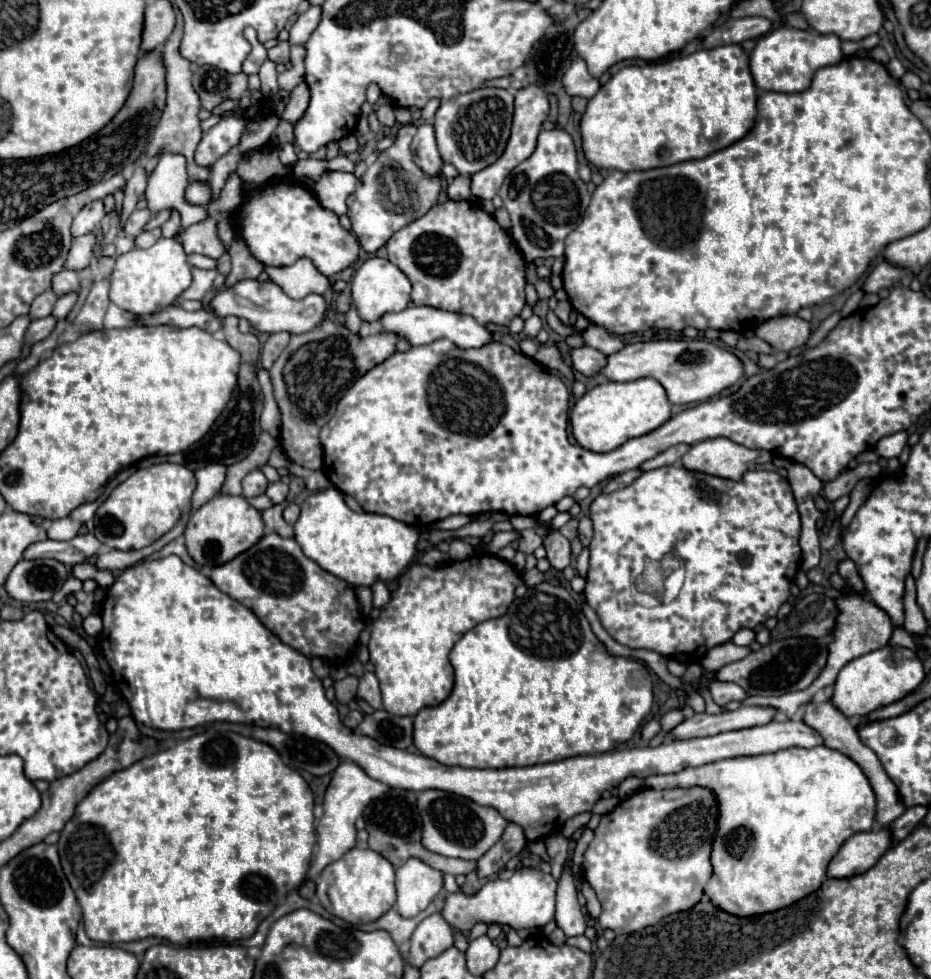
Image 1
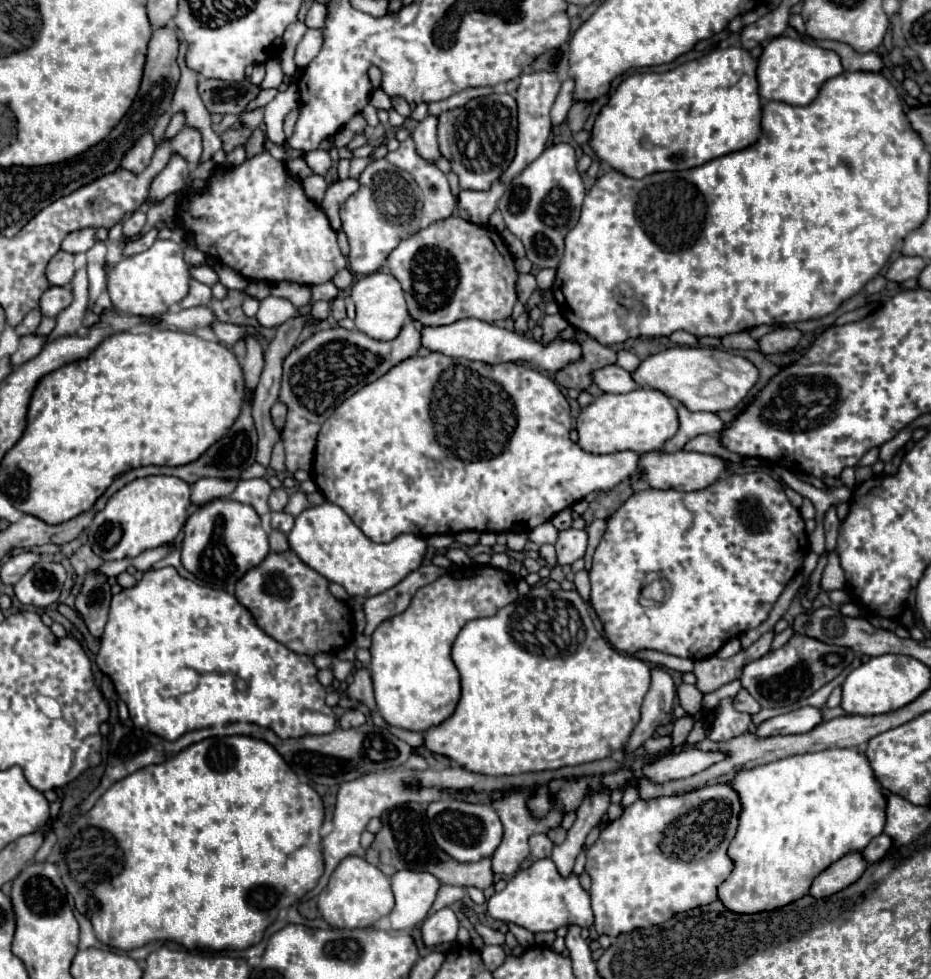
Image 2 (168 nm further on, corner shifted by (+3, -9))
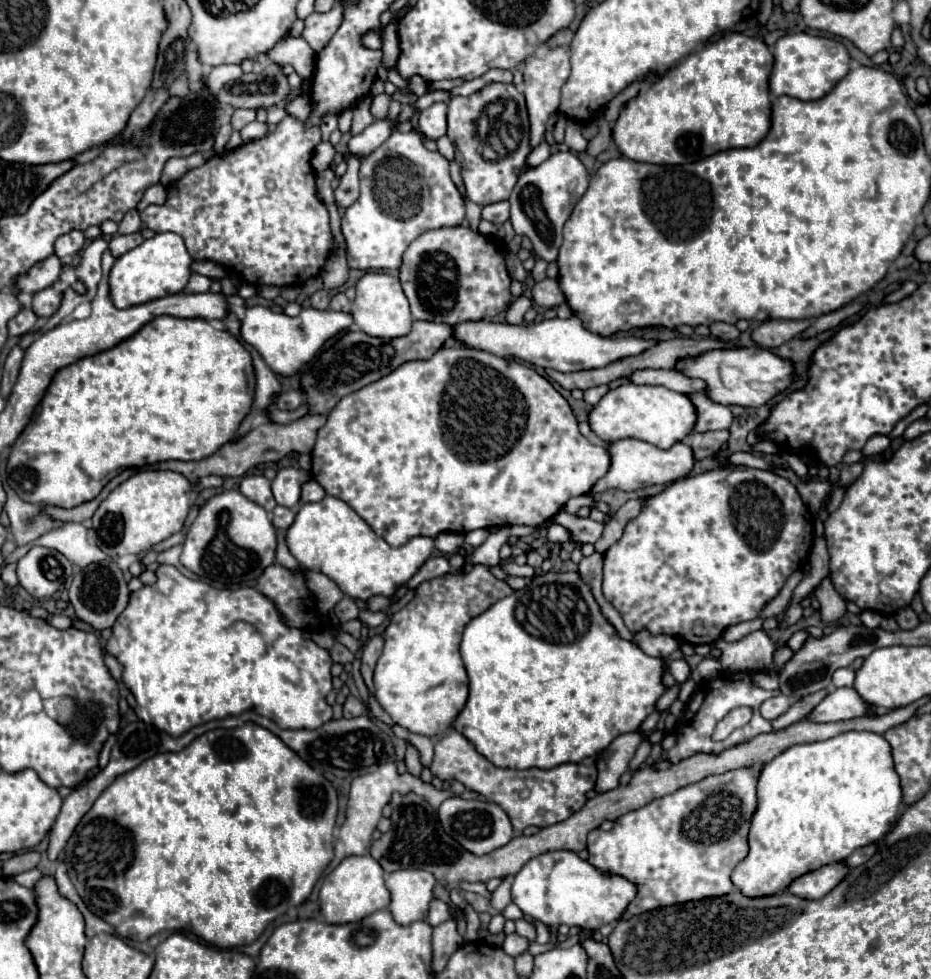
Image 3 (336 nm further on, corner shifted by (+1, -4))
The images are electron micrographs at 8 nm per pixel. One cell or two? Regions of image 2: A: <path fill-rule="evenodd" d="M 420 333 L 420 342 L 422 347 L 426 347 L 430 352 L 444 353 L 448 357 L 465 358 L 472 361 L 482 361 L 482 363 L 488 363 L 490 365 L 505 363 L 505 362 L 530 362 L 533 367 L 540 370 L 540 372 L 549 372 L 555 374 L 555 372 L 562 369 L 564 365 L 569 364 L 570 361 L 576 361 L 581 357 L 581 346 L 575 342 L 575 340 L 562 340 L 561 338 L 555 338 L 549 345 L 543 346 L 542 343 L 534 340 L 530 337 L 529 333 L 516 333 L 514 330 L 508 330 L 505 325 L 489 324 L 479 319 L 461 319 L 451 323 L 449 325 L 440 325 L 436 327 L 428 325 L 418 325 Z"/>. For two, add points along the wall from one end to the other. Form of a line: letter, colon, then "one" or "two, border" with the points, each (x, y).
A: one

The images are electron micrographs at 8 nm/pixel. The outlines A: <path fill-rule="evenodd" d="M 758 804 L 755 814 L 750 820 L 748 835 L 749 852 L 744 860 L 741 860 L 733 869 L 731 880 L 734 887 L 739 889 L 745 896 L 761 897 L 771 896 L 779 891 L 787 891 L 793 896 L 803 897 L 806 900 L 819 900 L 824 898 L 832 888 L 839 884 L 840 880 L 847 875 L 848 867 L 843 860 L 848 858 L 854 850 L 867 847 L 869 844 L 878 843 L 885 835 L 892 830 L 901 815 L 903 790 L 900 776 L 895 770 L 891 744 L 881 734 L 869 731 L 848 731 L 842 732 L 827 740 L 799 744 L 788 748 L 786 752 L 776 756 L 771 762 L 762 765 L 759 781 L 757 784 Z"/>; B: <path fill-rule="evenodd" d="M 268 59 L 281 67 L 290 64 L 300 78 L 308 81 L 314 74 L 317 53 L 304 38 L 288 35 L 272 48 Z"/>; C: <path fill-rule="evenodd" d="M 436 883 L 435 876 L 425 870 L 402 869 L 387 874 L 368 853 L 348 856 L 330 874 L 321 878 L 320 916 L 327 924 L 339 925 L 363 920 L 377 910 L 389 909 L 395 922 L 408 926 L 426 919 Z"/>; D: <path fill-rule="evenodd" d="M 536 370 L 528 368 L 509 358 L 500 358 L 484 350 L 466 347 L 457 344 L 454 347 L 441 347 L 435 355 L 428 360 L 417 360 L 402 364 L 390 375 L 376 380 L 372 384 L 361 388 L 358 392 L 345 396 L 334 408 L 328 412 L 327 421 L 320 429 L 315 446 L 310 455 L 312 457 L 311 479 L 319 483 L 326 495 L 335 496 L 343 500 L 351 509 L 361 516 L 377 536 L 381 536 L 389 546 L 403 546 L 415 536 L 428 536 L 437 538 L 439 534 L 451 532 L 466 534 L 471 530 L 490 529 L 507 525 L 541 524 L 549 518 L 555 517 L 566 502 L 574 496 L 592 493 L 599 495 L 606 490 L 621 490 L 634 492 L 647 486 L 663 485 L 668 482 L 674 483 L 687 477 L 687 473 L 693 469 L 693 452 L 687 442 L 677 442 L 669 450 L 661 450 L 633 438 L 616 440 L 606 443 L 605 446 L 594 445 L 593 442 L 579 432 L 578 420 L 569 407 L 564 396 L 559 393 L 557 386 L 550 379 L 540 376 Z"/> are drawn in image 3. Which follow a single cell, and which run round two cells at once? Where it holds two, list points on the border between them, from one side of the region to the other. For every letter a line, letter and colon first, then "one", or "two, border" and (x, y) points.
A: two, border (842, 861), (822, 865), (799, 875), (786, 888), (787, 890)
B: one
C: two, border (387, 874), (384, 883), (389, 892), (388, 908)
D: two, border (605, 445), (610, 464), (606, 472), (590, 488), (591, 492)

